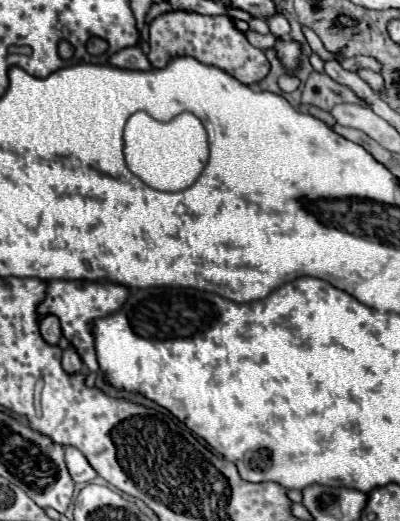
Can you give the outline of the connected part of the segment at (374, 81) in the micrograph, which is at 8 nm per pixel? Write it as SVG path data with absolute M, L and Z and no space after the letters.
M358 71L358 75L360 75L372 89L382 89L382 87L384 87L382 77L380 77L378 73L374 73L374 71Z

